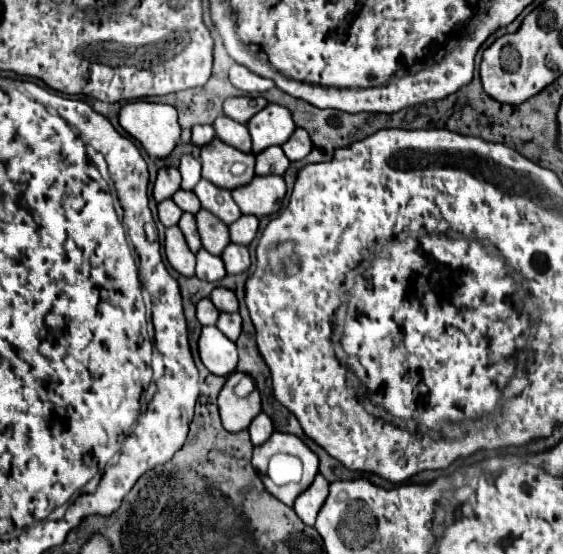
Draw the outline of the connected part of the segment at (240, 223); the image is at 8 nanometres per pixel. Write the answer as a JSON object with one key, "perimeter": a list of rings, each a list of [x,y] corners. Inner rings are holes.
{"perimeter":[[[241,216],[237,222],[233,222],[229,226],[229,232],[231,232],[231,242],[235,244],[251,244],[251,240],[257,236],[257,226],[259,226],[259,220],[257,216]]]}

